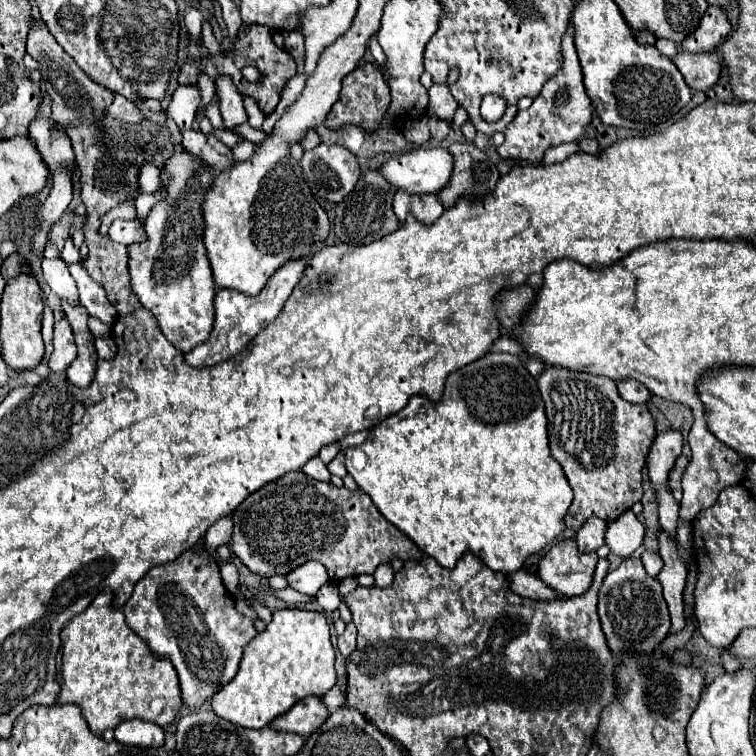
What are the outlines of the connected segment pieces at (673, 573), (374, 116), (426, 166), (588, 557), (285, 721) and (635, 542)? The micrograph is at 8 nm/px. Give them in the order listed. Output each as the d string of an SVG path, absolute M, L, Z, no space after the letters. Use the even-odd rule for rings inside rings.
M659 534L659 554L665 562L661 574L657 580L663 586L663 596L669 606L671 614L671 632L677 634L685 628L685 614L683 614L683 590L687 584L687 568L685 562L681 562L675 542L667 534Z
M363 64L357 70L348 74L342 81L342 88L337 102L327 114L325 126L327 128L343 128L343 126L361 126L365 130L375 130L379 128L383 116L387 114L391 104L391 94L389 86L381 74L381 68L377 64ZM369 104L369 112L365 112L365 106Z
M417 148L385 160L377 170L381 176L409 194L441 190L451 176L453 158L445 148Z
M563 540L541 558L537 574L559 596L577 596L591 586L597 560L597 552L579 552L573 540Z
M303 698L297 702L297 706L293 706L293 710L275 718L269 728L275 732L293 732L307 738L313 730L317 730L317 726L321 726L321 722L325 722L327 716L329 712L321 698Z
M627 510L617 520L607 524L605 532L605 544L611 548L613 554L621 558L629 558L643 542L645 527L639 522L639 518Z

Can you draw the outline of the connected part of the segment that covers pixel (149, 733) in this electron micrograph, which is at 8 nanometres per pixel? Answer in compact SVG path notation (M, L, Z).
M125 720L115 728L115 740L125 746L139 748L161 748L163 746L163 728L151 722Z

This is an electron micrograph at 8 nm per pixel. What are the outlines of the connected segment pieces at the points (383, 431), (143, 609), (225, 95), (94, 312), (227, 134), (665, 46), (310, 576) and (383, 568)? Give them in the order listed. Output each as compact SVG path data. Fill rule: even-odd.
M507 352L485 354L483 358L479 358L471 364L455 370L453 374L449 374L447 382L445 382L445 390L443 390L443 394L437 402L431 402L423 394L413 396L403 410L399 410L397 414L391 414L387 420L377 424L369 432L369 438L361 446L347 448L345 458L347 458L345 460L347 472L355 478L357 486L371 496L377 510L393 526L397 526L405 536L409 536L427 556L435 558L445 568L453 568L465 552L473 552L491 570L505 572L505 574L511 574L511 572L519 570L529 554L539 552L543 546L547 546L555 536L559 536L563 532L563 528L565 528L563 526L563 516L565 516L565 510L569 508L569 502L573 500L573 490L571 490L571 486L565 478L565 472L561 470L561 466L557 464L557 460L549 452L547 416L545 416L545 406L543 406L541 394L537 390L537 382L527 372L525 362L519 356L513 356L513 354L507 354Z
M185 550L173 562L155 566L137 582L123 606L127 626L159 658L171 660L179 676L181 700L187 708L209 702L239 668L243 648L257 634L253 620L235 610L235 600L221 582L219 564L213 556Z
M225 74L217 76L215 80L215 86L217 86L217 98L219 98L219 110L223 114L223 124L227 128L233 128L233 126L239 126L239 124L245 124L249 120L245 108L243 108L243 100L241 100L241 94L237 92L233 80Z
M81 262L69 264L69 272L77 282L79 300L87 308L87 312L105 324L113 324L117 320L117 310L113 310L113 304L107 300L105 290L95 280L89 278L89 274L83 270Z
M215 129L214 136L217 139L221 140L221 142L223 142L229 148L234 148L235 146L244 141L243 138L240 138L232 131L226 129Z
M659 38L659 40L655 42L655 48L657 48L661 54L669 56L669 58L673 58L673 56L679 52L679 46L677 46L675 42L671 42L671 40L663 40L663 38Z
M313 560L291 570L285 578L287 578L291 588L295 588L297 592L307 594L307 596L315 596L319 592L319 588L325 582L329 582L327 570L319 562L313 562Z
M379 564L377 566L377 570L373 572L373 576L375 576L375 586L377 588L385 588L385 586L389 586L391 582L393 582L393 568L389 566L389 564Z

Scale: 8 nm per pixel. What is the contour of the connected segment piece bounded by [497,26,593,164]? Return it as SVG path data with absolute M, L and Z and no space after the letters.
M573 28L563 36L563 66L561 70L545 82L539 96L527 110L519 110L515 120L505 130L505 142L497 148L497 154L503 160L525 160L531 164L541 164L543 156L549 148L559 146L569 140L581 140L587 124L591 124L593 106L583 86L583 72L579 66L579 58L573 46Z

